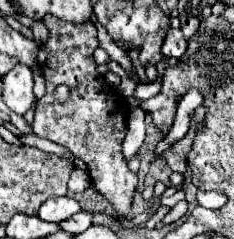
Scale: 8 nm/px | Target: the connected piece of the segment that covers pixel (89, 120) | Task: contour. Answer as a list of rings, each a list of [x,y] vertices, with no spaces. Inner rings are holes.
[[[44,16],[44,24],[50,30],[50,38],[40,48],[38,64],[46,78],[46,94],[36,104],[32,130],[36,136],[62,144],[74,156],[82,158],[90,168],[92,186],[106,196],[118,220],[126,220],[132,212],[132,198],[138,186],[138,176],[130,172],[120,146],[126,136],[128,108],[126,100],[96,72],[96,62],[92,60],[92,52],[98,48],[96,26],[92,22],[76,26],[56,16]],[[58,84],[66,84],[72,90],[68,102],[56,102],[52,96]]]

